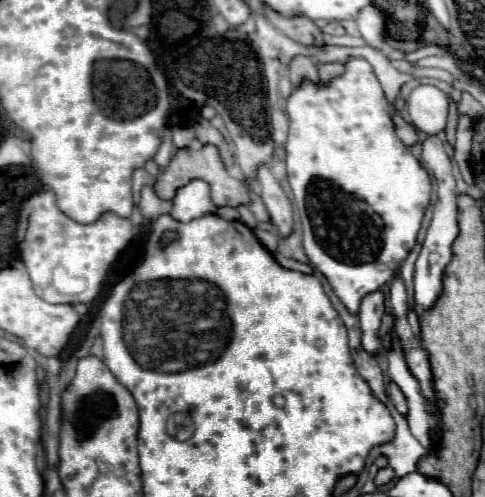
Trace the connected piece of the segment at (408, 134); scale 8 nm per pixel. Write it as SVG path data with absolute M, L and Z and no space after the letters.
M393 115L393 125L395 125L395 133L397 133L397 137L407 145L407 147L411 147L411 145L415 145L417 143L417 129L411 125L411 123L407 123L401 115Z

